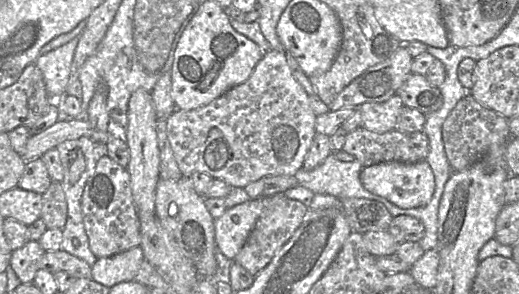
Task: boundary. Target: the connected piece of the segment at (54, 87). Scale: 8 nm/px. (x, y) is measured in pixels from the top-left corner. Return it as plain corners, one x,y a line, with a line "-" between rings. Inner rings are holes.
79,36
54,50
39,54
34,62
42,72
47,93
52,100
65,92
78,40

